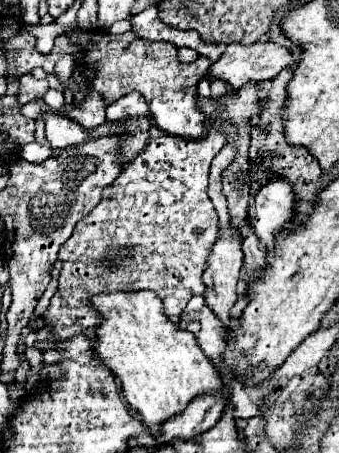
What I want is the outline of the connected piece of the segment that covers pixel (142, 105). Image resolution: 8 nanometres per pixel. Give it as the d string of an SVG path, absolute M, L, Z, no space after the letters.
M128 93L118 101L110 103L106 109L108 121L120 121L124 117L140 117L140 115L148 115L146 99L140 93Z

